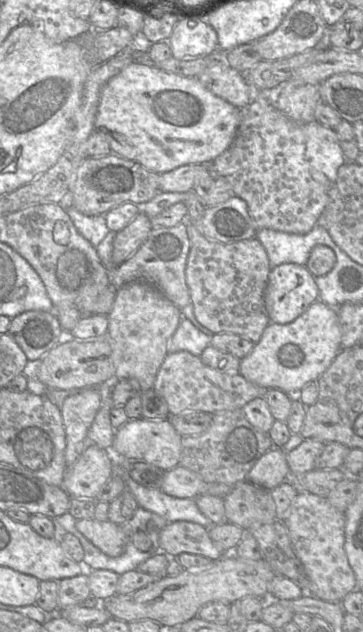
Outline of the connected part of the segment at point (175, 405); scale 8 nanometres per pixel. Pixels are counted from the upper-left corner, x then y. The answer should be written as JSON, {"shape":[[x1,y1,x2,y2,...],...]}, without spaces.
{"shape":[[184,350,166,355,158,370,153,389,165,399,170,415,186,412,214,414,242,409,253,399,263,397,268,390,248,381,239,372,225,373,211,368,204,364,199,356]]}

